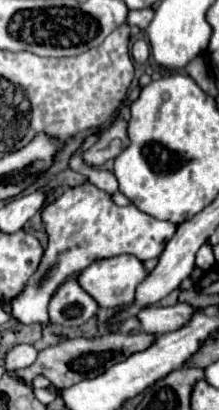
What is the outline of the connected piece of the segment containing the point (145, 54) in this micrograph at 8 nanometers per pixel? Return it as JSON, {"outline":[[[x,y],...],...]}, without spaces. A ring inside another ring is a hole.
{"outline":[[[138,39],[134,45],[132,45],[132,57],[136,63],[146,63],[148,57],[150,57],[150,47],[144,39]]]}

